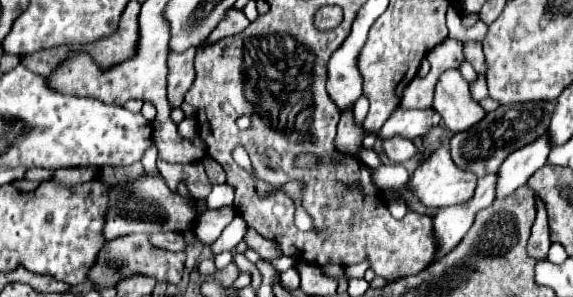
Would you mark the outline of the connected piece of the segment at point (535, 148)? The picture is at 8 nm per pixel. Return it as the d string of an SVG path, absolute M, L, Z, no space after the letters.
M544 133L526 147L510 153L498 171L496 195L502 199L506 195L512 195L512 191L516 191L518 187L522 187L522 183L526 183L532 173L546 165L550 149L550 135Z

